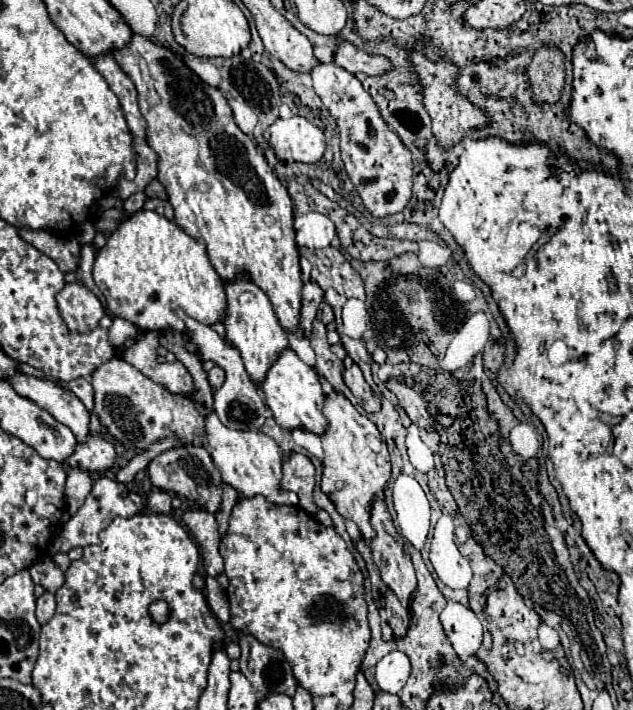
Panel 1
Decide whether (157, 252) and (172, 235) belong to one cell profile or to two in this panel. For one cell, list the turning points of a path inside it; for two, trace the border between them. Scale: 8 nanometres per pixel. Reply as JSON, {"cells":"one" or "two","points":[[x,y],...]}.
{"cells":"one","points":[[157,238]]}

